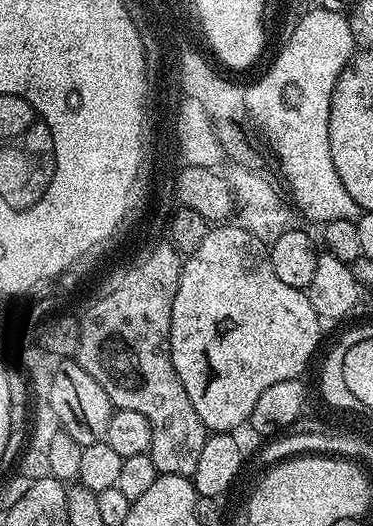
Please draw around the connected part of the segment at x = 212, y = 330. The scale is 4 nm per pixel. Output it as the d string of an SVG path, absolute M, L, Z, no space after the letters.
M217 224L210 228L203 239L203 244L199 244L198 250L185 259L179 276L179 292L175 292L175 300L171 308L169 355L175 364L175 372L183 388L187 388L187 396L195 412L199 412L199 420L203 420L206 431L209 432L237 432L240 426L244 427L248 423L251 412L255 409L255 403L259 401L259 396L263 396L263 392L267 392L271 384L279 380L301 378L304 370L309 366L309 361L313 358L313 353L317 350L317 345L321 342L321 326L323 327L322 319L317 317L315 308L311 308L308 293L291 288L291 284L283 284L283 280L275 276L275 268L271 268L269 246L256 239L244 225L229 225L233 224Z

